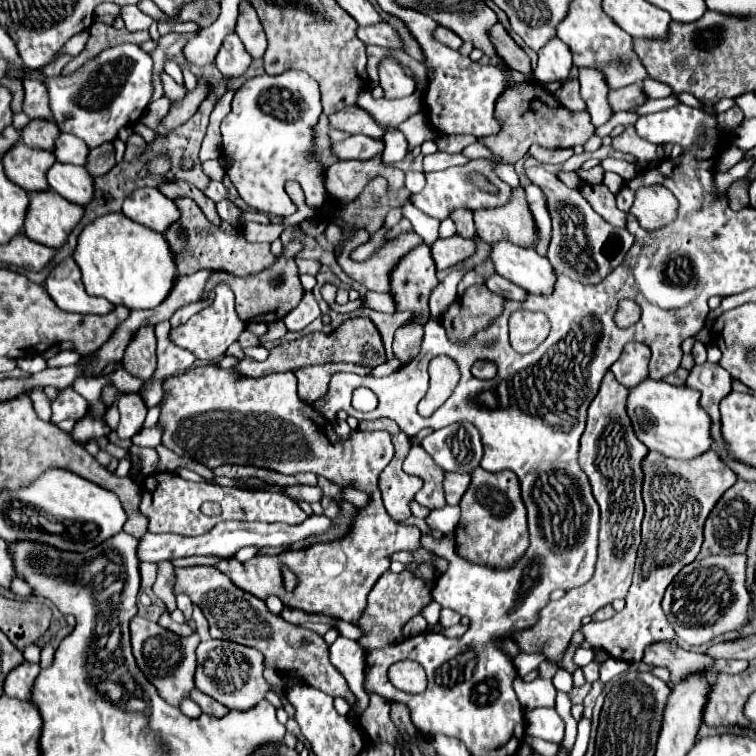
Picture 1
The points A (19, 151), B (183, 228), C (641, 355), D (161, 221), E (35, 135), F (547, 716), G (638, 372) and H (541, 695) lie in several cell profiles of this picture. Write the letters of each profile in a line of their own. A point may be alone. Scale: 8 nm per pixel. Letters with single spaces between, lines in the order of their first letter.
A
B
C G
D
E
F
H

